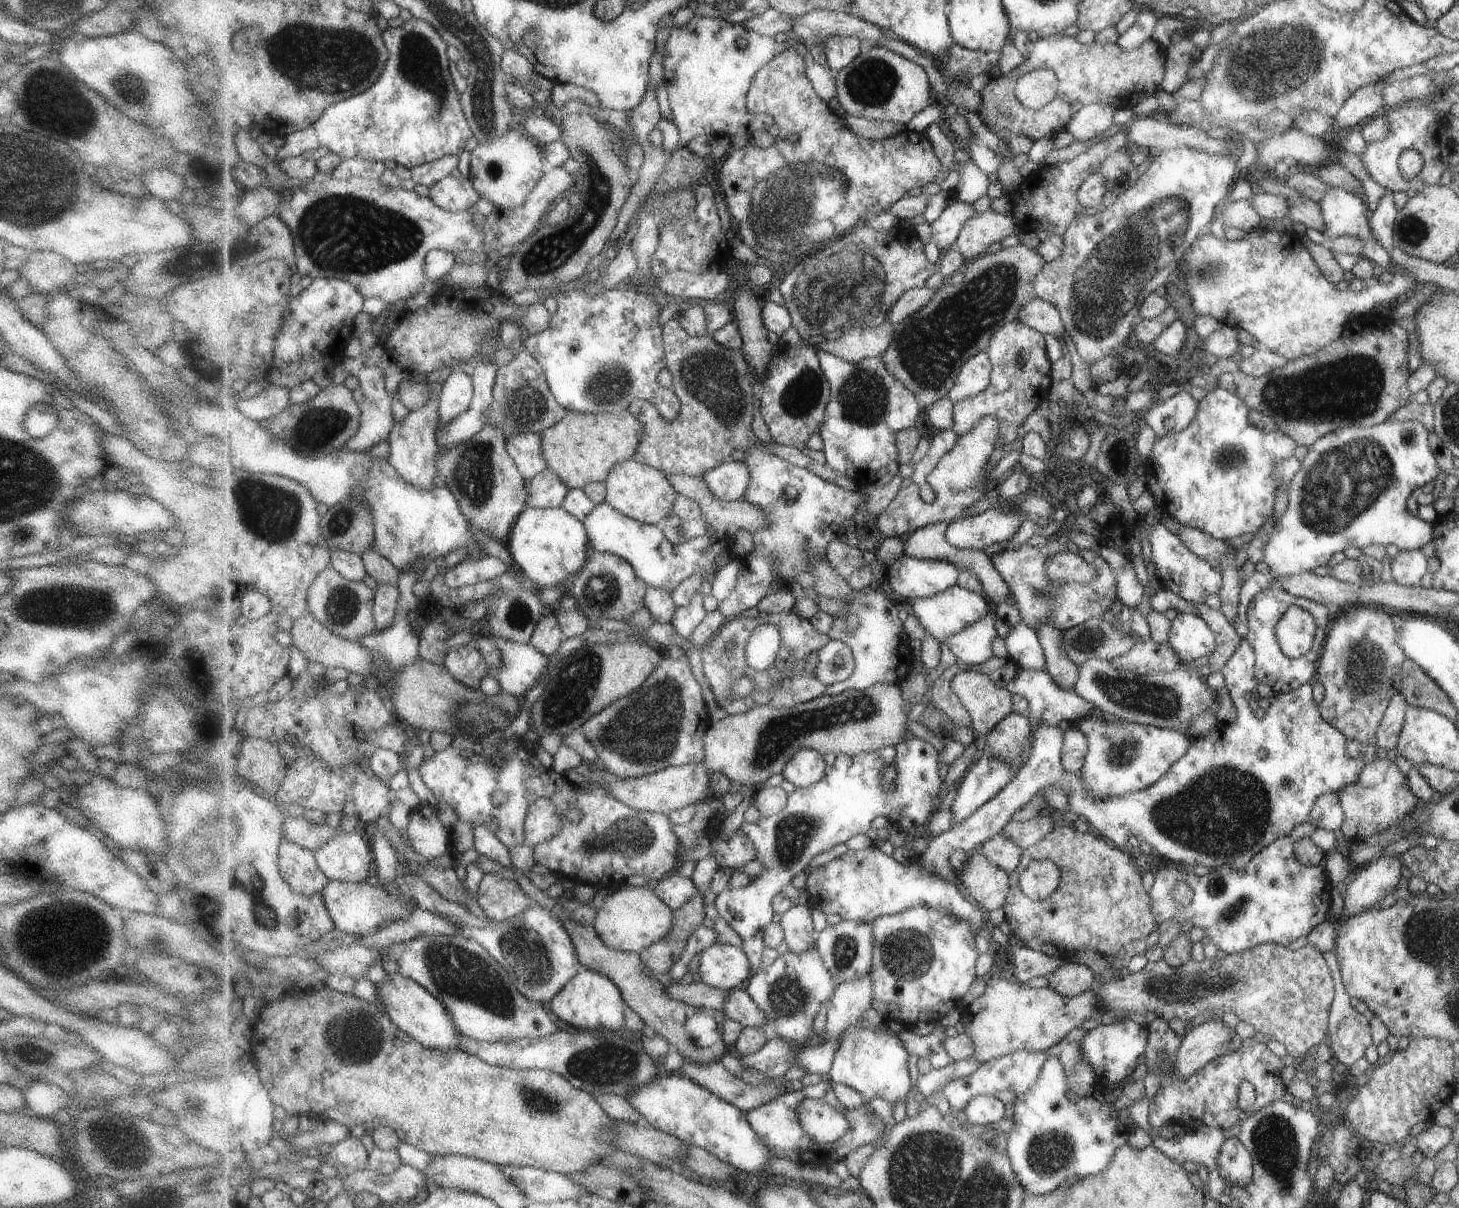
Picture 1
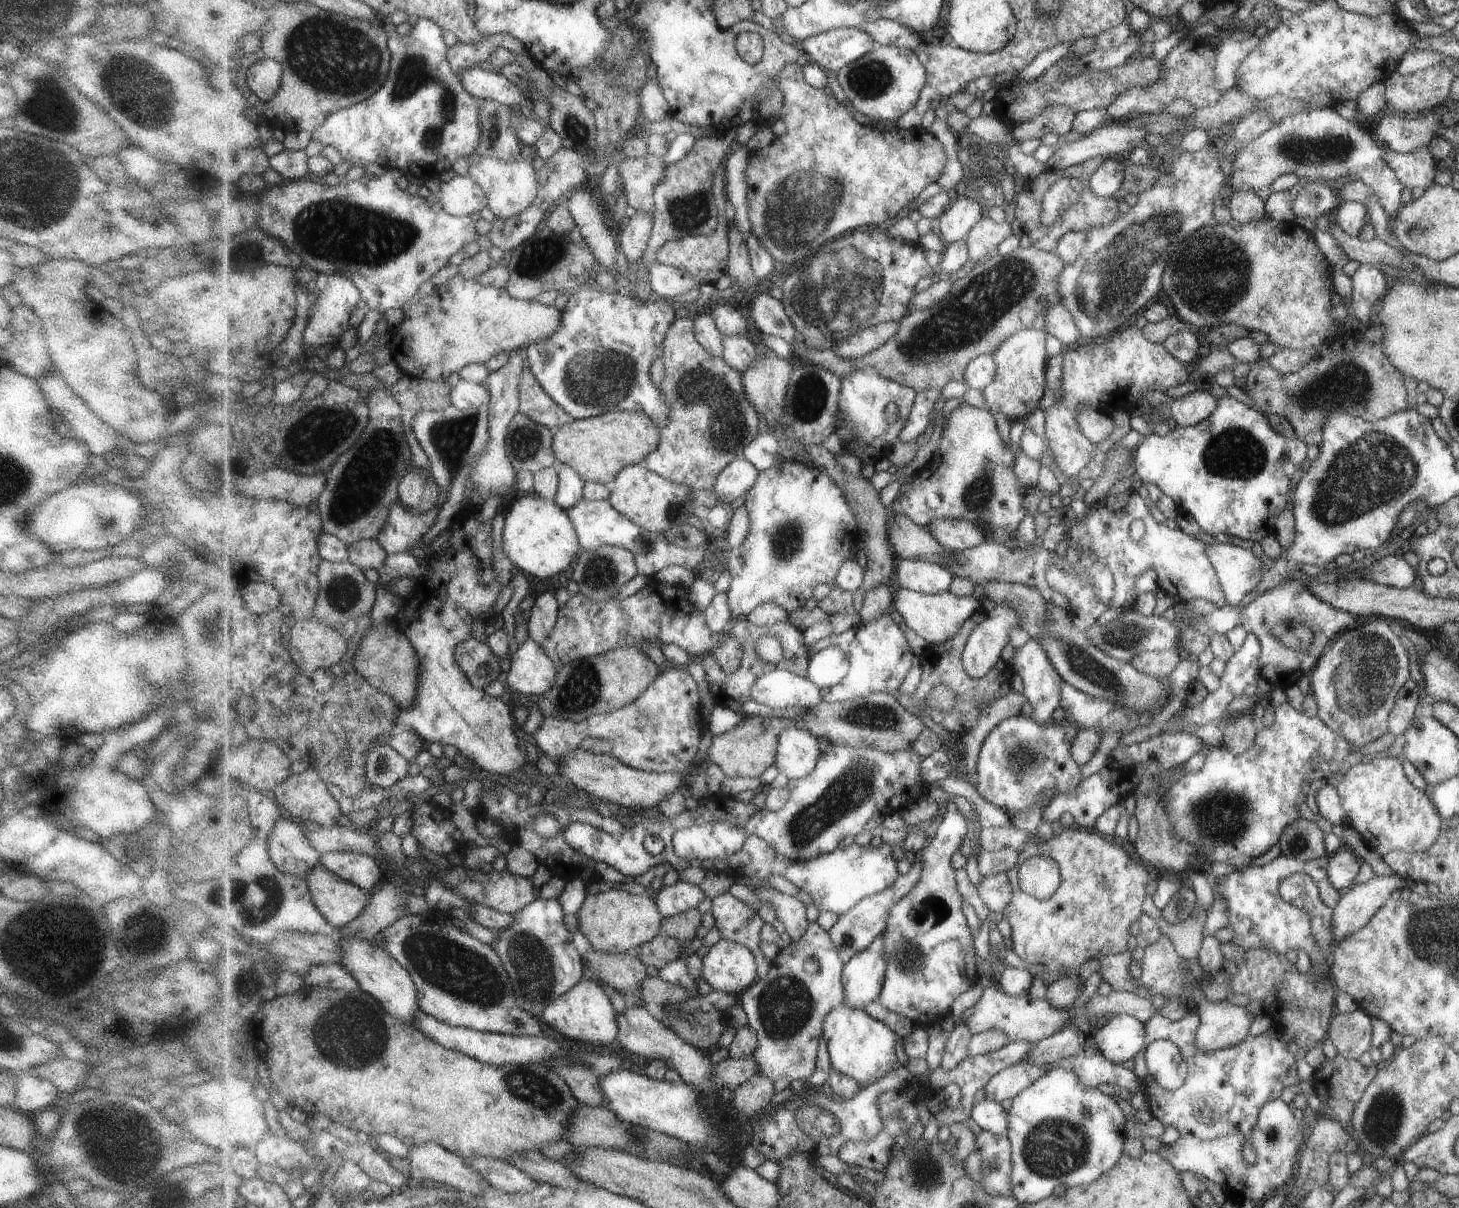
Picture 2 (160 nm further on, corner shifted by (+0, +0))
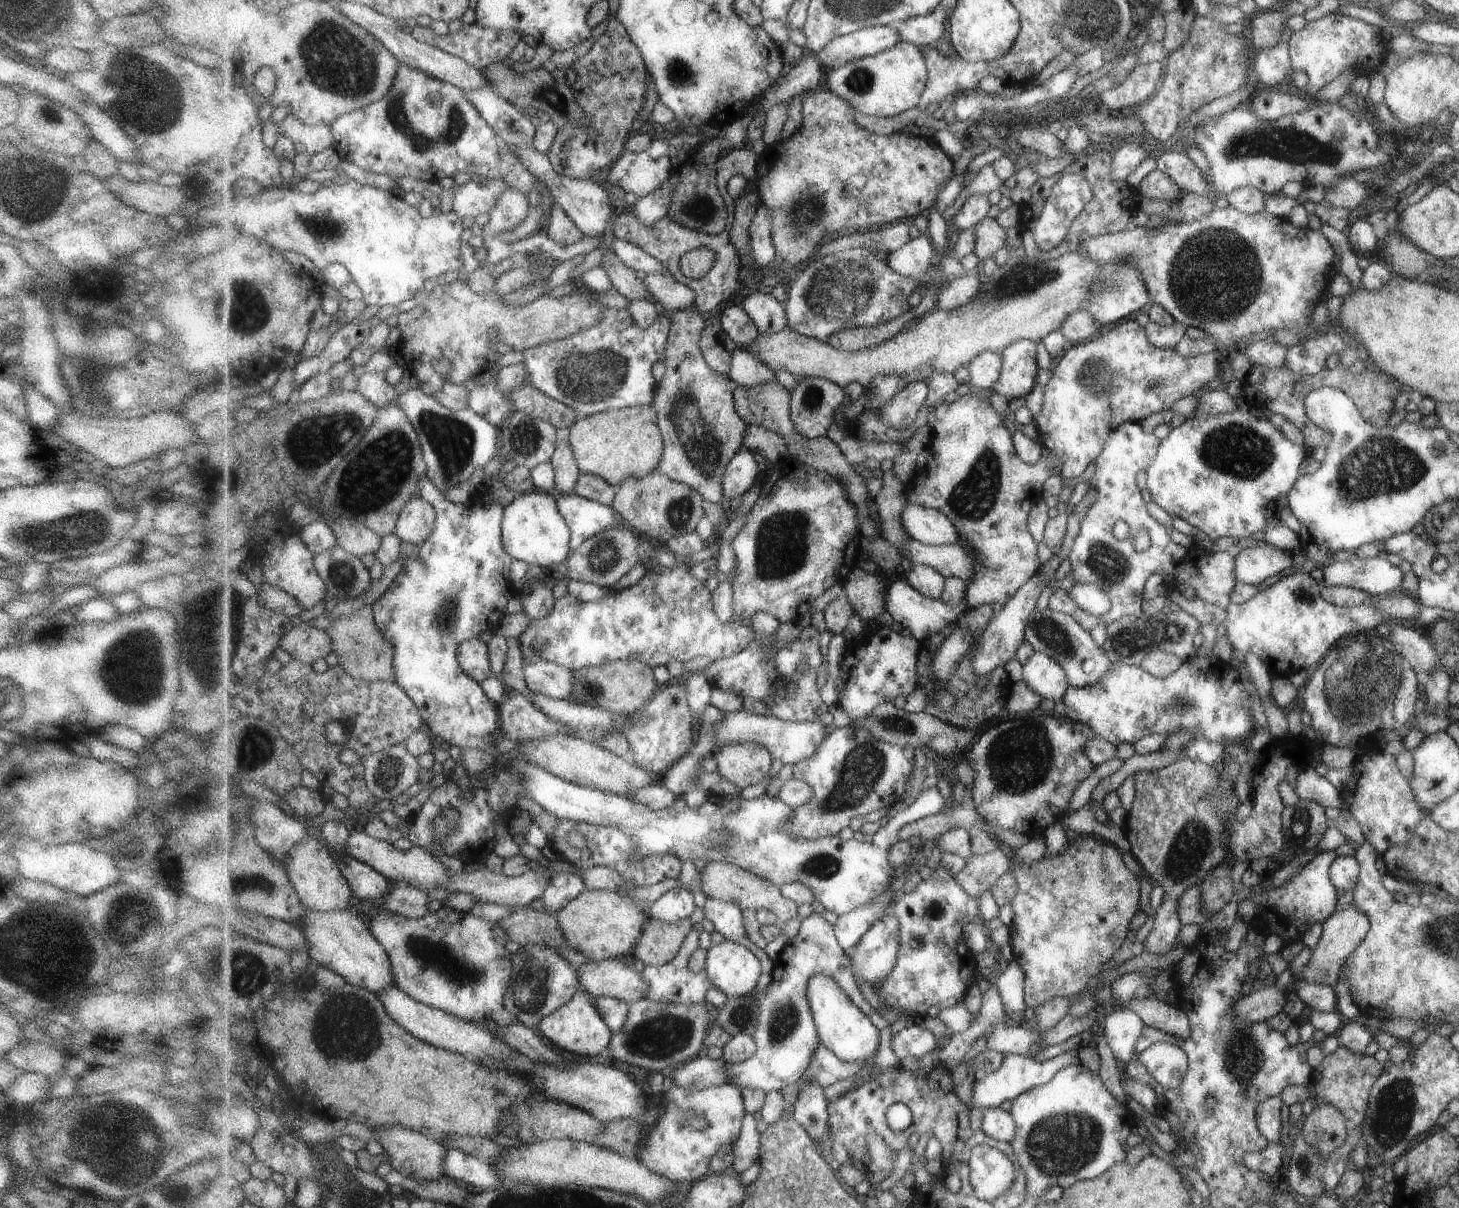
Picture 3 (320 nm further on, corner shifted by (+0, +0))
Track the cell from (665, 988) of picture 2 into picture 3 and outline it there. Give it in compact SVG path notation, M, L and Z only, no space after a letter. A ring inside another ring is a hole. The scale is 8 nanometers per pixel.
M623 959L589 961L580 969L581 988L596 998L614 997L635 1004L649 996L649 982Z

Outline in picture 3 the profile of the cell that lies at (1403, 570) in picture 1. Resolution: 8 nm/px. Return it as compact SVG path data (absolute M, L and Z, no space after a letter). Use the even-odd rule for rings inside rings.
M1375 558L1331 562L1323 568L1323 586L1349 586L1369 594L1386 594L1400 589L1403 573L1387 560Z

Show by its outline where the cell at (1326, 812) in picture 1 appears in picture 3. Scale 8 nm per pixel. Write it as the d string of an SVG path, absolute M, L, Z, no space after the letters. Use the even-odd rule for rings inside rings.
M1312 766L1302 768L1295 778L1294 792L1299 799L1315 802L1321 808L1338 811L1343 807L1339 790L1315 773Z

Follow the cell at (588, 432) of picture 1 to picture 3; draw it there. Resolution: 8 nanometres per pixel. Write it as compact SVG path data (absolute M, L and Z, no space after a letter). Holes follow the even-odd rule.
M653 404L605 410L603 413L581 417L566 433L567 444L581 473L603 478L614 486L621 486L631 476L647 476L658 471L662 462L665 443L658 424L658 411Z

